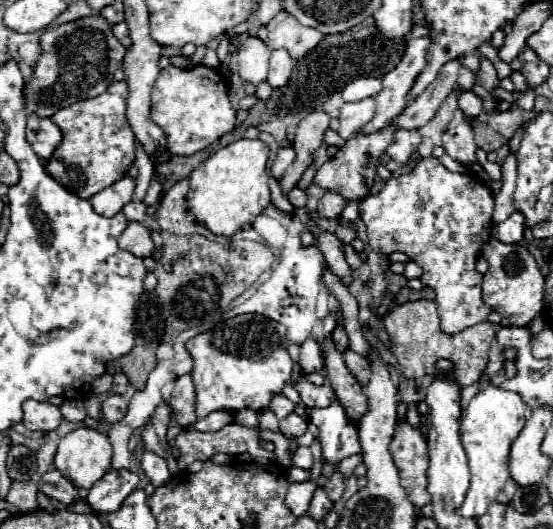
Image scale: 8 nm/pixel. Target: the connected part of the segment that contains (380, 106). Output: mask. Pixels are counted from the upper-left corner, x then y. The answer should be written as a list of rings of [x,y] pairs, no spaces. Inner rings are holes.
[[[429,37],[411,39],[407,43],[401,63],[383,77],[383,89],[375,97],[375,103],[377,103],[375,117],[357,135],[377,133],[379,129],[387,127],[387,123],[391,119],[395,119],[407,107],[407,103],[409,103],[407,97],[409,97],[411,85],[415,83],[415,77],[425,67],[425,55],[427,55],[429,43],[431,43]]]

